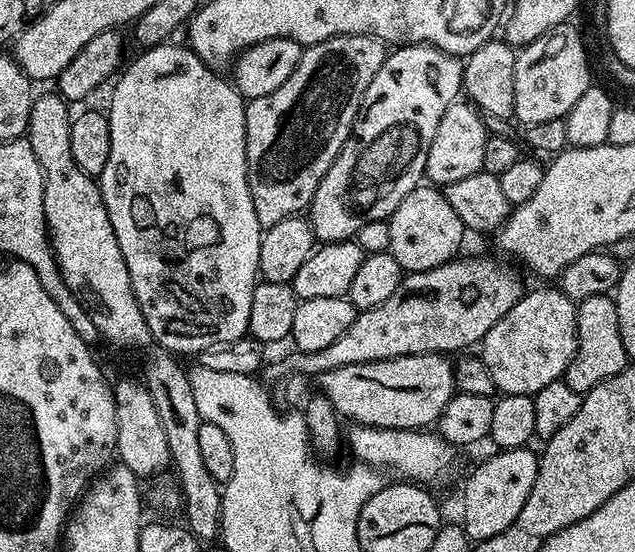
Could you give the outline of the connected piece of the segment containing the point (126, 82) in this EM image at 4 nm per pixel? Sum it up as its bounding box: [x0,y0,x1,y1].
[98,41,262,357]

